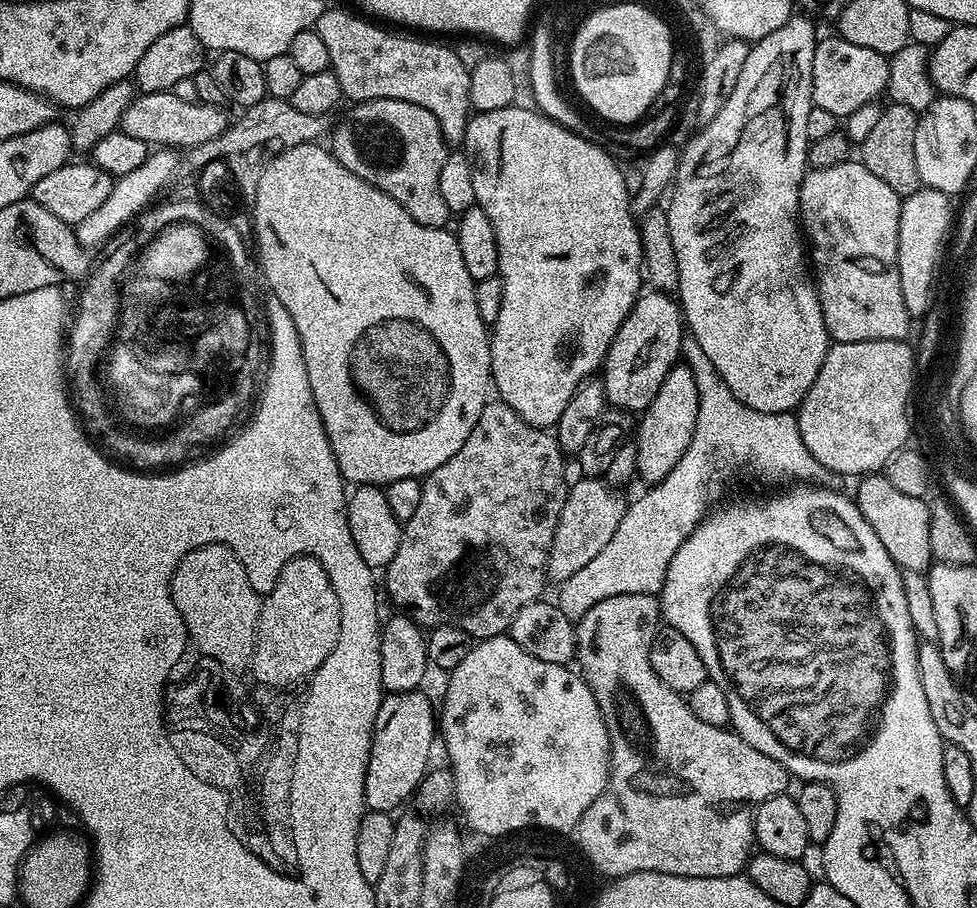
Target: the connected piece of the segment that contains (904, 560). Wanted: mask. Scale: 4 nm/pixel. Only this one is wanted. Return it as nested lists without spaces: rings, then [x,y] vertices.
[[[869,474],[859,481],[854,491],[854,499],[858,510],[862,510],[862,518],[870,522],[874,534],[878,534],[878,542],[886,546],[886,554],[896,567],[904,572],[927,573],[934,561],[930,550],[930,510],[929,501],[924,498],[910,498],[910,494],[902,494],[890,486],[888,477],[883,474]]]

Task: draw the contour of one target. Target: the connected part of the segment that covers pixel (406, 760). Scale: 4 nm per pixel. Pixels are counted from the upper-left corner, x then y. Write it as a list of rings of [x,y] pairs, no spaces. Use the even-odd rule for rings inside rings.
[[[424,690],[415,692],[390,692],[381,699],[378,706],[376,721],[372,727],[372,745],[368,755],[366,766],[366,778],[364,779],[364,806],[370,812],[395,813],[399,804],[413,799],[414,793],[419,789],[429,771],[428,759],[432,756],[432,743],[438,740],[438,712]]]

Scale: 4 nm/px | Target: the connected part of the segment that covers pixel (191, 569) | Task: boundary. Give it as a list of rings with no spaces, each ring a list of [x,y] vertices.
[[[225,545],[210,546],[188,556],[174,579],[178,612],[188,620],[189,627],[220,632],[226,630],[224,626],[230,626],[232,622],[248,622],[246,616],[259,615],[261,595],[257,589],[248,588],[244,572],[241,572],[240,565]]]

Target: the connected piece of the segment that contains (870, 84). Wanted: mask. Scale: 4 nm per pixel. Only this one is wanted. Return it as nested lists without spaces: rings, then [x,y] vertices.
[[[831,34],[817,39],[812,63],[812,102],[815,107],[826,110],[838,118],[847,118],[862,106],[879,101],[888,90],[888,57],[874,50],[866,50],[866,46],[854,46],[854,42],[846,42],[839,34]]]

